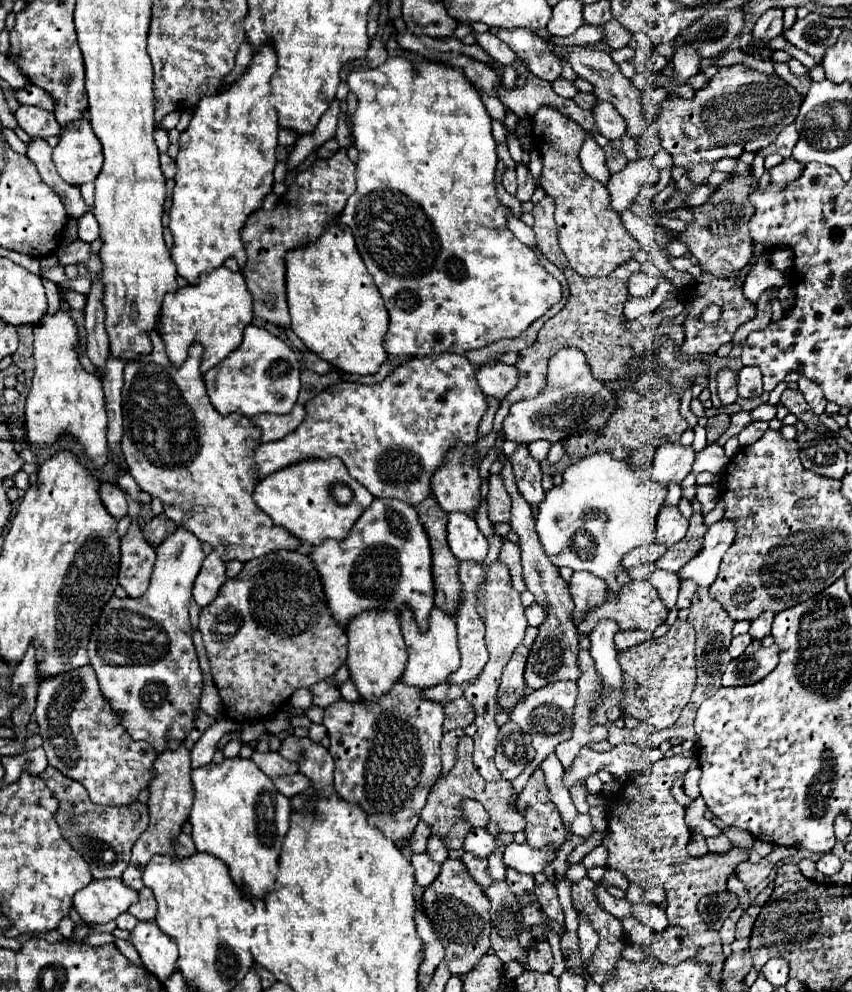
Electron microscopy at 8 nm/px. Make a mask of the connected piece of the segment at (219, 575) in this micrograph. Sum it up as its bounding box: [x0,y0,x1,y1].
[192,550,228,608]

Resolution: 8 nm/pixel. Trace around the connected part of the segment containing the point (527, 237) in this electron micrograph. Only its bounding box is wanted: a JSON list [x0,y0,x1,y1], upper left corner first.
[508,208,536,248]

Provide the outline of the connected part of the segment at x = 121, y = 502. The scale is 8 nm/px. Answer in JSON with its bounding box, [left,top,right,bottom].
[100,484,128,518]

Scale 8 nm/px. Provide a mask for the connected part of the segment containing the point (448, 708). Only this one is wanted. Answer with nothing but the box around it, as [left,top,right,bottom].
[442,698,474,730]

